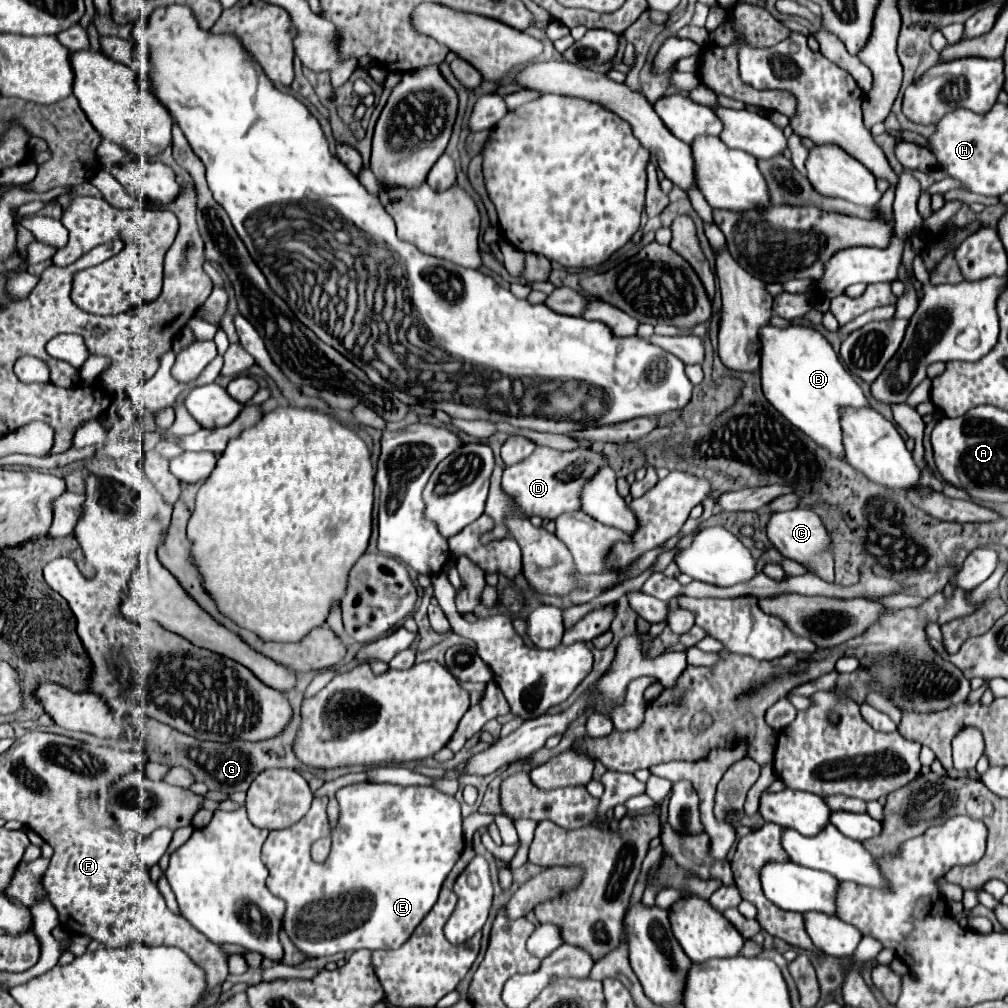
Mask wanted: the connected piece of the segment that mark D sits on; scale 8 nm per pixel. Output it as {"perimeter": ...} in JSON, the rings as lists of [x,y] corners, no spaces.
{"perimeter":[[[536,446],[528,460],[520,464],[506,466],[502,476],[502,490],[508,492],[528,516],[540,516],[546,520],[556,520],[564,512],[578,512],[580,508],[580,490],[592,480],[592,476],[608,464],[608,456],[596,452],[594,448],[574,448],[570,452],[554,450],[550,446]]]}

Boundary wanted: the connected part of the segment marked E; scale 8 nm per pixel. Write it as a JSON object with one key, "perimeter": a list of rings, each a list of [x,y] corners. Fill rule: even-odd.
{"perimeter":[[[360,782],[360,784],[352,784],[352,786],[346,786],[346,788],[340,788],[336,792],[336,800],[338,800],[338,806],[340,806],[340,814],[338,814],[338,822],[336,826],[330,826],[328,822],[328,798],[322,796],[322,798],[314,798],[312,802],[312,808],[308,810],[308,814],[296,822],[292,828],[284,828],[280,832],[270,832],[268,840],[264,842],[264,848],[262,848],[262,862],[266,864],[266,868],[270,870],[270,876],[268,876],[268,890],[282,898],[286,902],[286,912],[284,912],[284,918],[282,918],[282,928],[284,932],[288,934],[288,938],[292,940],[292,944],[304,952],[306,956],[310,958],[320,958],[320,956],[332,956],[332,954],[338,954],[338,952],[354,952],[354,950],[360,950],[360,948],[368,948],[368,950],[384,950],[384,948],[398,948],[402,946],[410,934],[414,932],[414,928],[422,922],[422,918],[432,910],[432,906],[436,904],[436,898],[438,898],[438,892],[442,888],[442,882],[446,880],[446,876],[450,874],[452,866],[456,864],[456,860],[460,858],[462,854],[462,848],[464,848],[464,832],[462,832],[462,816],[460,816],[460,802],[454,798],[454,796],[448,796],[440,790],[436,790],[434,786],[392,786],[392,784],[370,784],[370,782]],[[330,836],[332,838],[332,850],[326,858],[326,862],[314,862],[310,858],[310,846],[320,840],[320,838],[326,838]]]}

